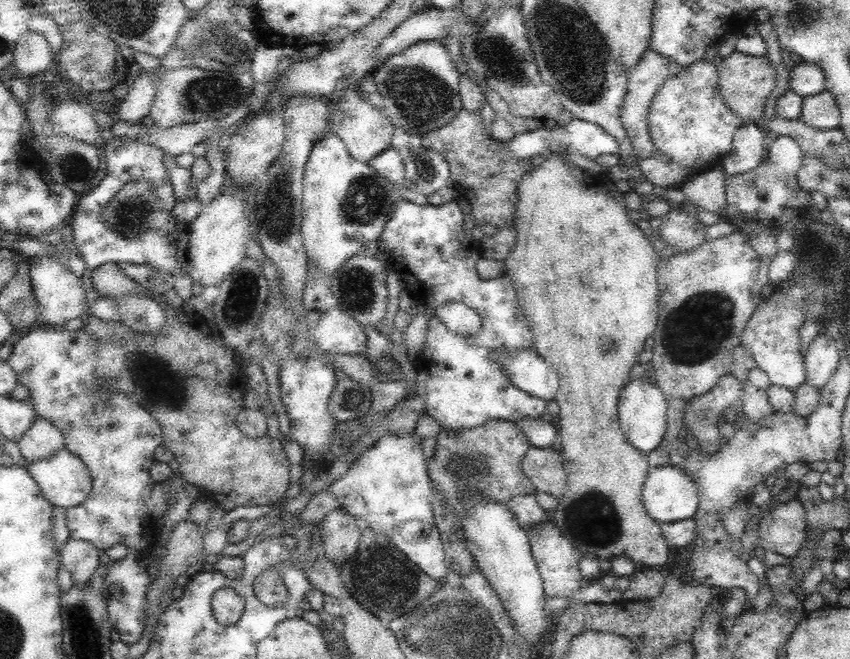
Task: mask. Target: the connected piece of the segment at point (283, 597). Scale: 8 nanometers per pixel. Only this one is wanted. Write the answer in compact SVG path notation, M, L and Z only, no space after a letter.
M283 566L264 570L255 578L253 589L256 597L267 606L282 606L287 601L287 589L281 576Z

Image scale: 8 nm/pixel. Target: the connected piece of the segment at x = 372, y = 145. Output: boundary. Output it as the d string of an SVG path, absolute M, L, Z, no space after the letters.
M352 87L343 89L338 99L342 121L339 126L335 127L336 134L344 141L344 145L354 160L369 164L372 159L389 147L394 125L378 107L366 100L365 95L353 90Z

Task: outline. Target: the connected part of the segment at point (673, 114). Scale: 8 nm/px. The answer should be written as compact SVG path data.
M707 59L696 61L677 76L668 75L650 102L648 131L658 156L640 159L638 167L654 186L680 188L694 174L719 164L731 147L736 129L743 125L742 119L724 102L717 67Z

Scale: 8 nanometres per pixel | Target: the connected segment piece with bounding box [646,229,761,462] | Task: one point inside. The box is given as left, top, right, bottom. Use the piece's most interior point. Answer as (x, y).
(705, 299)

